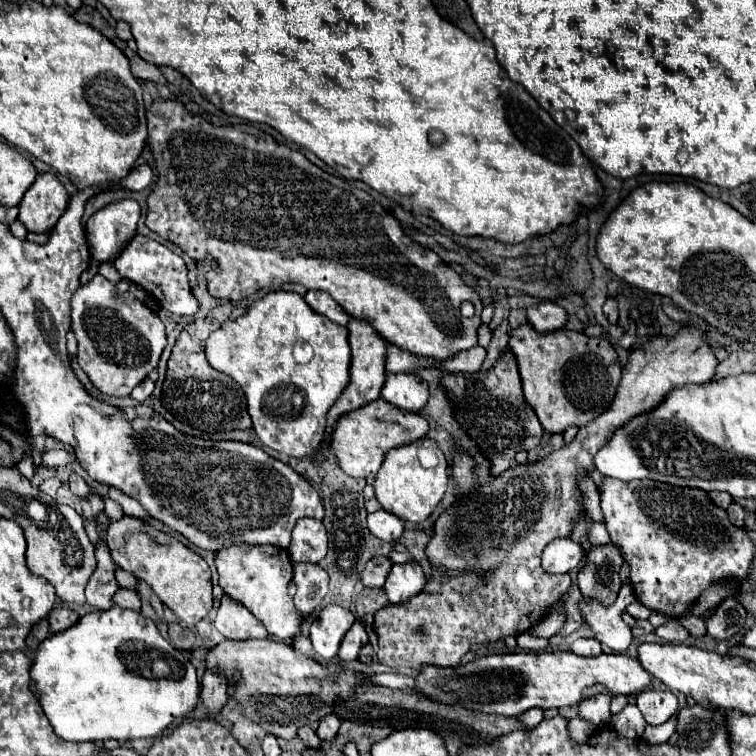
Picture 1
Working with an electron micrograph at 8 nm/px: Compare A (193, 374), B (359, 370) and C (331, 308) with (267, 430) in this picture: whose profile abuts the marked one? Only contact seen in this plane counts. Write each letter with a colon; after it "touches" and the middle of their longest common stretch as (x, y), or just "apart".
A: touches (228, 375)
B: touches (345, 384)
C: touches (320, 313)

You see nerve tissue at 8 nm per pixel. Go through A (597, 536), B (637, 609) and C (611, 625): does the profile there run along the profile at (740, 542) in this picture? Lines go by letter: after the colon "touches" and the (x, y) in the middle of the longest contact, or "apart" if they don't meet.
A: touches (608, 532)
B: touches (644, 604)
C: touches (633, 590)

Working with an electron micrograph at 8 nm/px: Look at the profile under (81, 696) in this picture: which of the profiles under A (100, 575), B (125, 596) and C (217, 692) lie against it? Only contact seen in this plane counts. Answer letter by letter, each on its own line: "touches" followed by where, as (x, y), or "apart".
A: touches (107, 608)
B: touches (128, 608)
C: touches (199, 690)

